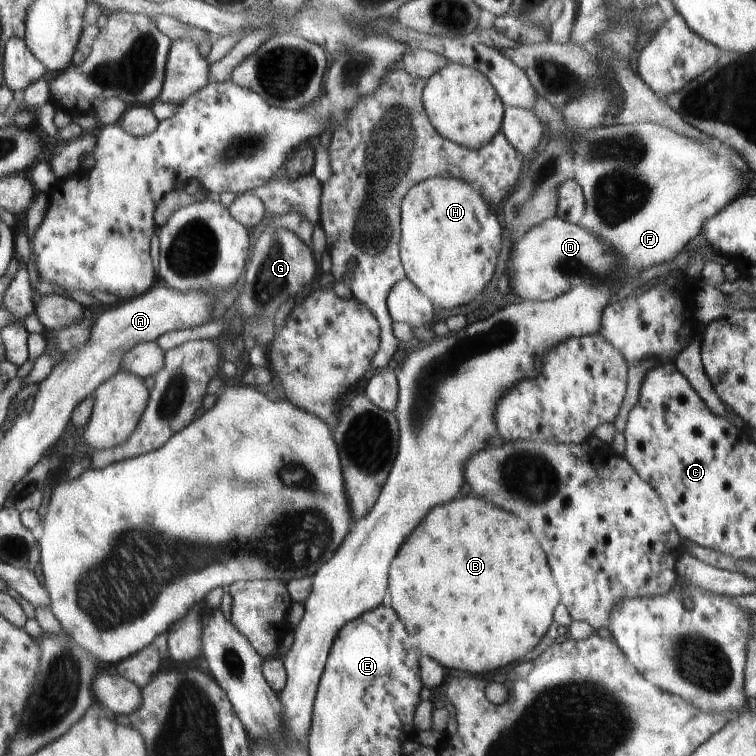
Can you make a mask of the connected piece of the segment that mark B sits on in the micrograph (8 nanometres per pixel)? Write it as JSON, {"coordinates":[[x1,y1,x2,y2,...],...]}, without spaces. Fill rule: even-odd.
{"coordinates":[[459,496,451,503,441,504,432,509,419,526,411,532,410,538,406,540,399,554,395,556,394,562,391,563,388,592,390,592,390,607,395,610,399,620,406,626,408,634,415,642,418,654,432,658,442,668,468,672,468,675,487,674,506,668,506,666,510,667,512,662,524,662,524,656,534,650,552,625,552,614,558,604,556,581,550,574,546,556,544,556,538,540,534,538,532,529,520,517,507,510,498,510,496,505,478,496]]}

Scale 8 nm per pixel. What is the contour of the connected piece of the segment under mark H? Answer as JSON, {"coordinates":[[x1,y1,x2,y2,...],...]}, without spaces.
{"coordinates":[[455,177,426,179,412,187,403,199,400,256,406,278,413,282,438,308,464,306,490,282,502,242,502,228,486,208,487,198,466,180]]}

